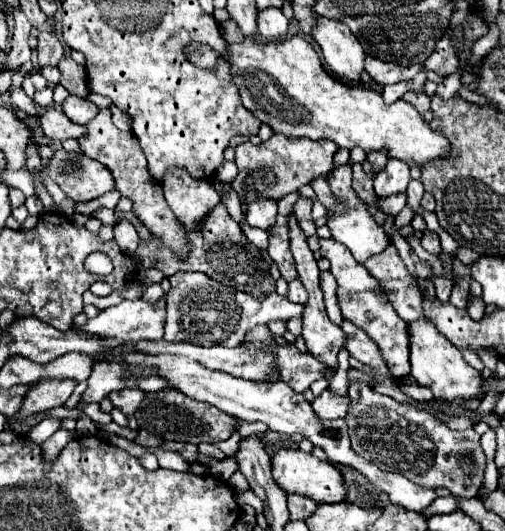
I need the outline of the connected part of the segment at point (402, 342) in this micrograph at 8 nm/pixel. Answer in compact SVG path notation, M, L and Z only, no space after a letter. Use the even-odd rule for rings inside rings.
M320 239L320 253L322 253L322 257L326 257L332 263L330 271L336 277L336 283L338 283L338 303L340 303L344 319L362 327L378 343L378 347L380 347L388 367L390 367L392 377L400 379L400 377L408 375L410 373L410 363L408 363L408 357L410 357L410 323L406 323L396 313L396 309L392 307L388 297L382 293L378 279L370 277L366 267L360 265L350 255L350 251L346 251L346 247L342 247L342 243L338 243L334 239Z

